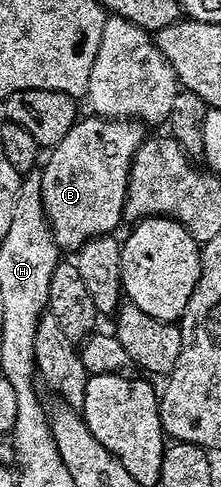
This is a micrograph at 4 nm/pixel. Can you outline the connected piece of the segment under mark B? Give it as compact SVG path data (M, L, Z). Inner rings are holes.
M89 116L83 120L75 121L74 126L49 151L50 159L41 167L42 176L42 203L46 219L50 221L50 231L54 243L59 251L75 252L86 241L102 235L113 235L118 225L123 225L124 204L126 203L126 189L130 165L136 152L144 141L144 134L138 130L122 130L123 123L115 118L99 118Z

